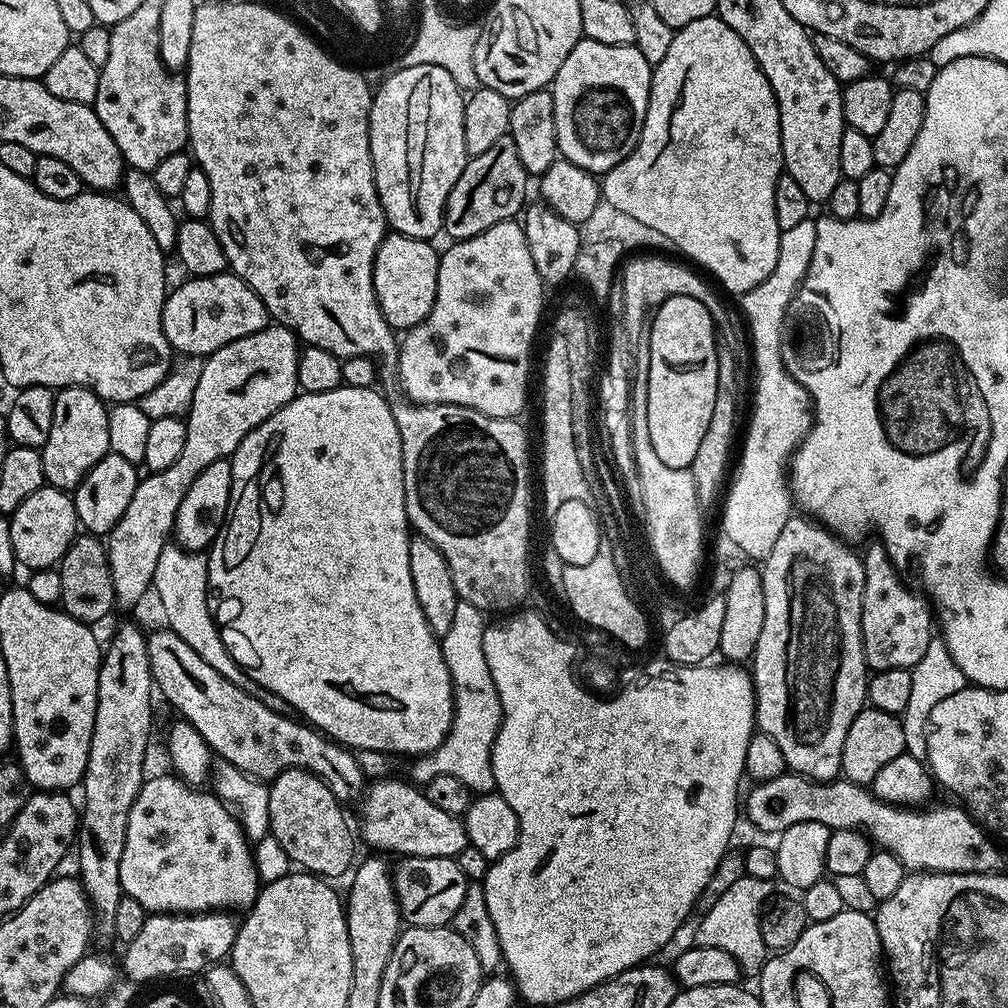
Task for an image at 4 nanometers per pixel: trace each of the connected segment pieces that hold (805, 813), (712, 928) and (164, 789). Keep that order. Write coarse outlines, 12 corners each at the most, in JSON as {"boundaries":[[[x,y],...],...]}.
{"boundaries":[[[843,778],[756,784],[748,820],[862,830],[912,872],[1001,871],[955,803],[882,802]],[[738,878],[699,917],[695,943],[718,946],[745,977],[770,955],[760,920],[771,880]],[[149,775],[120,881],[149,914],[243,913],[262,883],[219,796]]]}

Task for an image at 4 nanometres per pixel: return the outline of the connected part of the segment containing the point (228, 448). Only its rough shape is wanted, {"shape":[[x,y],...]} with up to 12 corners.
{"shape":[[273,323],[204,360],[178,462],[107,533],[115,603],[149,595],[194,478],[298,394]]}

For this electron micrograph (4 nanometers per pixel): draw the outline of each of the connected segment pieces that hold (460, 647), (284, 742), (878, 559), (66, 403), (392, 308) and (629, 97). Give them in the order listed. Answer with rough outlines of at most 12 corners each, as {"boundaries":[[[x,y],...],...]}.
{"boundaries":[[[461,602],[442,638],[452,725],[415,761],[495,789],[502,722],[482,650],[486,616]],[[171,628],[152,683],[223,763],[313,772],[361,799],[355,755],[226,682]],[[883,544],[862,556],[862,646],[872,672],[911,669],[934,612]],[[62,388],[42,449],[44,479],[74,490],[103,456],[105,401]],[[389,231],[374,258],[386,322],[425,320],[440,258],[429,241]],[[581,38],[552,79],[556,151],[593,174],[638,146],[653,65]]]}

